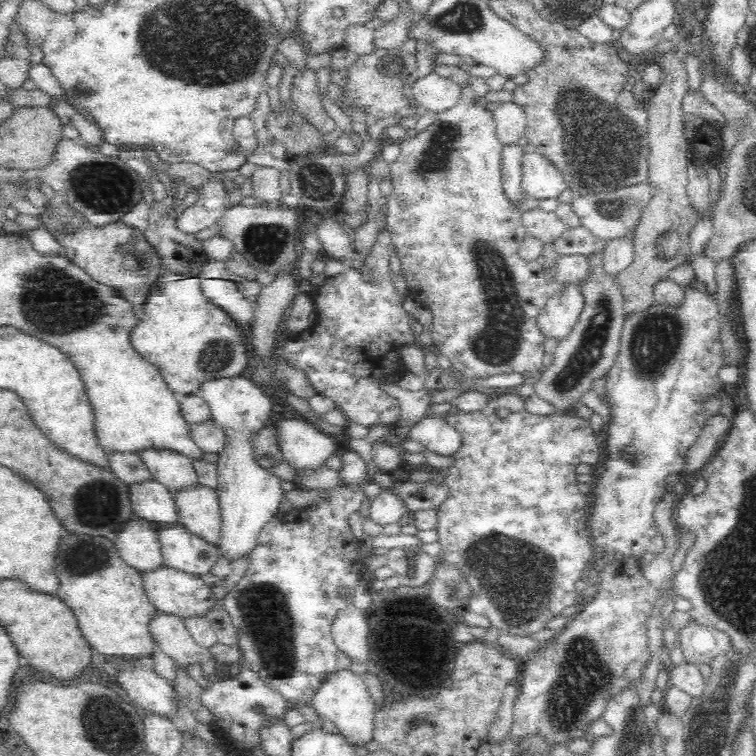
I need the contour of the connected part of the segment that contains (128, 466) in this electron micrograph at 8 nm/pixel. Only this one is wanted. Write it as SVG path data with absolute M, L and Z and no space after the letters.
M114 453L109 455L109 468L128 486L152 481L153 476L138 453Z

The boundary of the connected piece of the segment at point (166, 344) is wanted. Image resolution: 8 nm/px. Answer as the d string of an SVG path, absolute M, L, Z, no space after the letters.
M192 276L169 277L158 281L151 294L144 303L145 315L132 331L131 344L144 360L158 367L172 392L194 394L205 382L241 376L248 366L248 328L242 327L228 311L203 293L201 279Z

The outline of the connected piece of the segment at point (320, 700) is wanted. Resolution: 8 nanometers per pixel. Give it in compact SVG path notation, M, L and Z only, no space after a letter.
M349 669L334 673L320 688L319 693L312 699L314 710L323 720L330 720L335 724L335 732L344 737L352 749L362 748L368 742L375 740L375 705L368 688L360 676Z

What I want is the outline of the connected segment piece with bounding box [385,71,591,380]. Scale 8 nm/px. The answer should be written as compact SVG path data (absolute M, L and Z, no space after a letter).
M467 71L467 80L461 87L459 104L456 104L450 111L437 116L433 124L424 132L418 133L415 138L406 139L400 144L400 154L389 166L389 176L393 183L394 191L387 198L387 212L385 213L387 219L386 230L390 233L393 242L392 247L394 247L396 255L399 255L402 262L401 268L405 278L407 278L408 288L410 288L409 293L417 295L417 300L420 300L421 304L425 308L430 308L432 312L432 349L437 349L446 355L452 366L458 370L458 373L463 378L476 378L476 380L482 380L482 378L488 378L488 376L494 376L495 374L542 370L544 368L542 357L546 349L546 337L539 327L539 314L543 312L547 300L562 282L568 282L568 280L582 282L586 280L591 270L591 262L586 255L559 256L554 261L556 263L555 281L547 282L544 276L546 267L538 265L534 259L524 261L517 254L517 249L525 238L524 225L521 223L522 210L516 204L509 201L501 183L499 160L502 143L496 129L494 114L492 111L486 110L488 103L484 97L489 92L491 90L488 84L486 84L486 79L476 78L476 76L470 75L470 72Z

